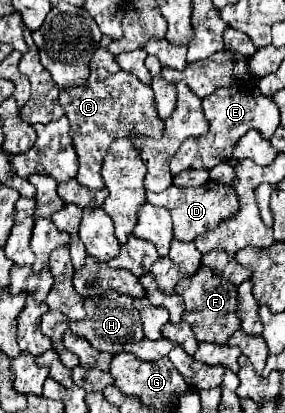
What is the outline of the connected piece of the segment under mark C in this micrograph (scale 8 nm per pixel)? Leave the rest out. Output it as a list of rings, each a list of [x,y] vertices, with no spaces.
[[[92,70],[86,84],[60,90],[60,106],[70,120],[70,136],[80,160],[80,170],[76,178],[82,186],[90,190],[98,190],[104,186],[100,168],[104,156],[108,154],[108,146],[116,138],[126,138],[132,130],[154,138],[162,136],[162,120],[158,118],[154,108],[152,88],[124,70],[116,74],[110,74],[106,70]]]

